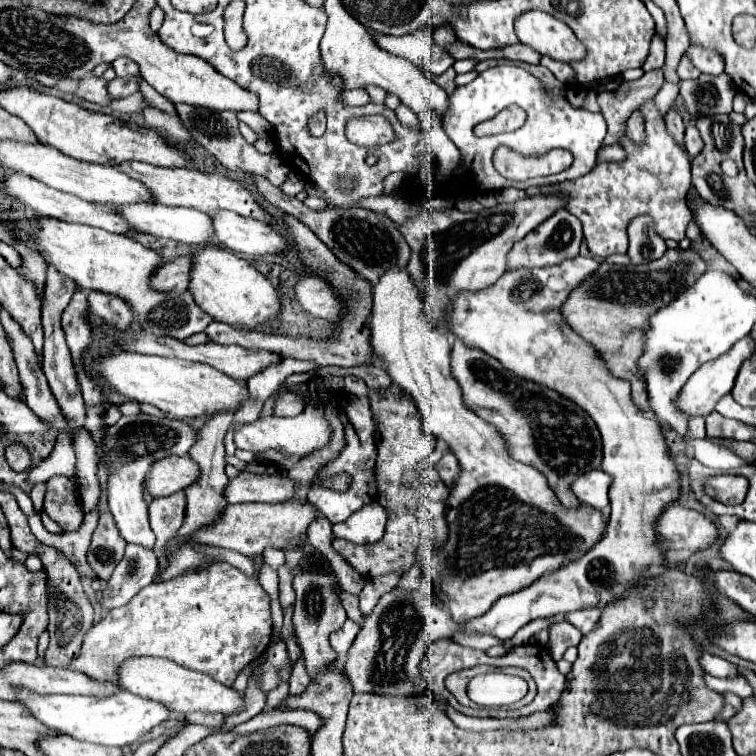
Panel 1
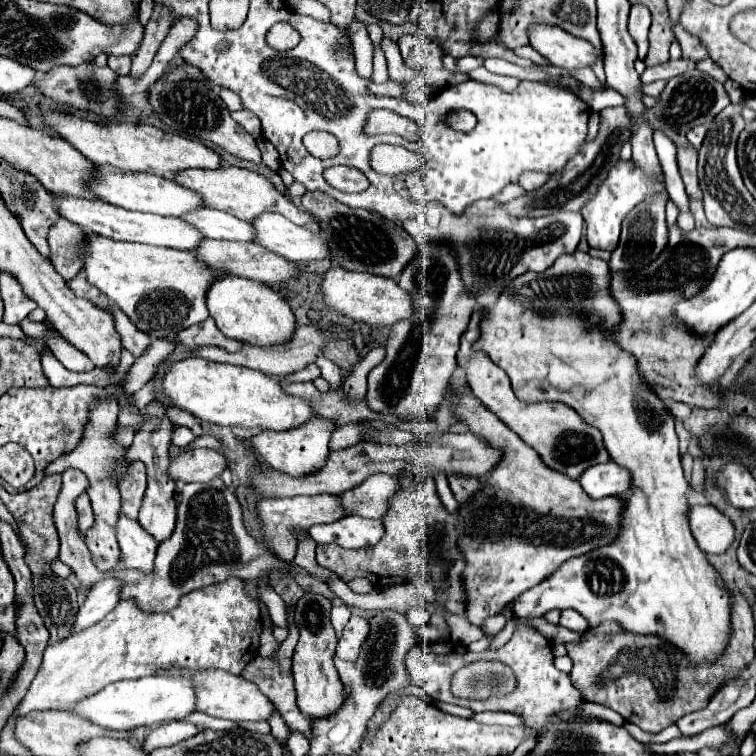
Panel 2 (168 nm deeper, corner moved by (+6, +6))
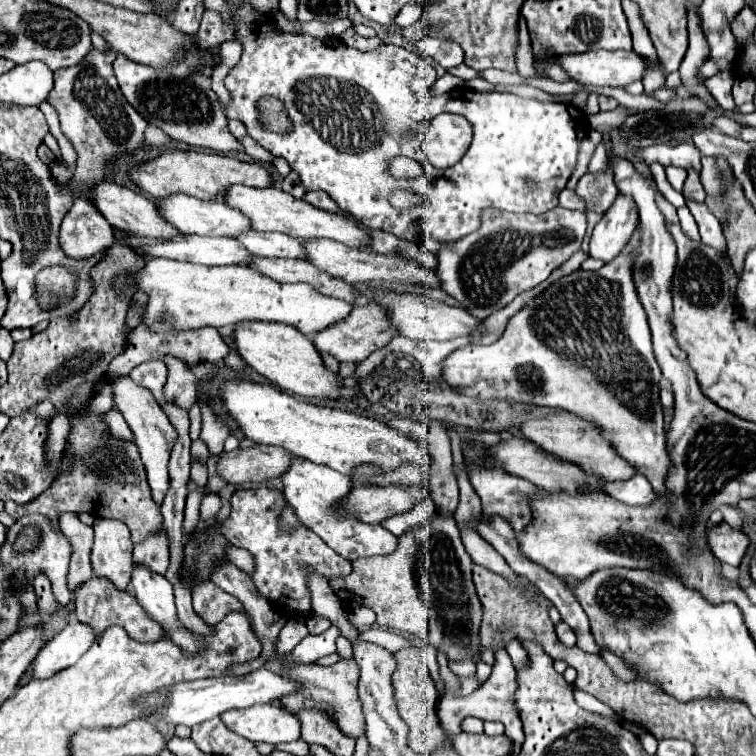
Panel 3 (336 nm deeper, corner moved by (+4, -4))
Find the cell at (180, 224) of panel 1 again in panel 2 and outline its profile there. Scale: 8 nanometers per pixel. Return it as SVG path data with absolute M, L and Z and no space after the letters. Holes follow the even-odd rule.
M198 208L196 212L188 212L188 216L180 216L180 220L196 226L196 230L204 238L244 240L244 242L250 242L254 238L254 230L248 222L212 208Z

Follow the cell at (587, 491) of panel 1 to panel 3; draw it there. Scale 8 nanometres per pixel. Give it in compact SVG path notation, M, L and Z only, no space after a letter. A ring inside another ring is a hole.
M636 474L630 480L606 482L604 490L608 496L626 502L630 506L648 506L650 502L656 500L656 492L644 474Z

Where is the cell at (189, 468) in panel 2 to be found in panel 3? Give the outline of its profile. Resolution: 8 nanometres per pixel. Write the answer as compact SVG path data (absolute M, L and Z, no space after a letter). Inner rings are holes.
M254 444L252 448L238 448L230 454L222 454L222 462L218 464L220 474L226 484L236 486L252 486L266 482L270 478L278 478L282 472L290 468L294 454L282 450L280 446L262 446Z

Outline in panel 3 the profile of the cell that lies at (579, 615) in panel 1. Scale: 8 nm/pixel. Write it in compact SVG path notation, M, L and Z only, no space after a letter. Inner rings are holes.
M558 622L558 624L556 624L556 634L558 634L558 640L560 640L564 646L572 648L572 646L576 644L574 630L570 630L570 626L566 626L566 622Z

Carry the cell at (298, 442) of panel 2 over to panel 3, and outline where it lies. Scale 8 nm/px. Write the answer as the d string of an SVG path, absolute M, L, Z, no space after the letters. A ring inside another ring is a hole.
M294 458L292 468L282 474L284 480L284 496L286 502L294 508L298 520L318 534L330 548L334 548L340 556L348 560L358 560L364 556L386 556L392 554L398 546L398 538L390 534L384 526L370 526L364 522L358 522L352 514L346 514L340 504L348 492L352 490L352 480L350 476L338 474L335 470L330 470L328 466L320 466L314 462L306 462L302 458Z

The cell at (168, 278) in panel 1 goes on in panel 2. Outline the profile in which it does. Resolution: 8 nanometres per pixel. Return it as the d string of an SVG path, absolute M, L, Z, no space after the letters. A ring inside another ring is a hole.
M204 240L204 244L200 244L200 248L196 248L196 252L192 252L202 264L208 264L210 268L216 270L226 270L228 274L236 274L236 276L246 276L258 282L264 282L268 286L278 286L280 282L296 276L296 266L292 262L288 262L286 258L254 244L254 242L230 242L230 240Z

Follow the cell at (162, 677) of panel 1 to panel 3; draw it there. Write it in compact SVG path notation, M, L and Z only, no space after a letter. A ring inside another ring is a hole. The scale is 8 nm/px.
M272 704L228 710L222 714L224 724L252 742L294 742L300 740L300 720Z

